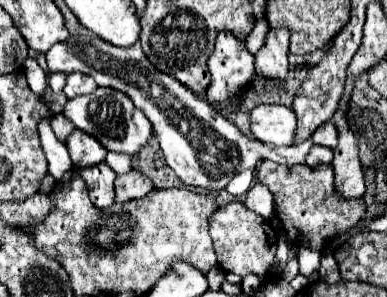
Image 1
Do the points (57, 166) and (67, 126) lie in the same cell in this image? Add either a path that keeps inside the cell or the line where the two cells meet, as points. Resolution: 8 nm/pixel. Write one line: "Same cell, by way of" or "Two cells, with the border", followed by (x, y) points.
Two cells, with the border (50, 117), (51, 127), (54, 131), (54, 134), (56, 135), (56, 138), (58, 138), (58, 140), (61, 140), (62, 142), (65, 142)

